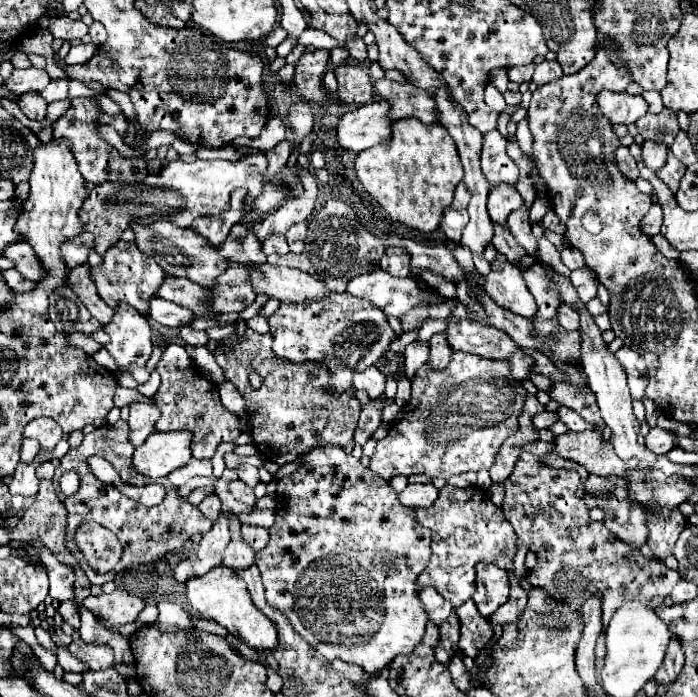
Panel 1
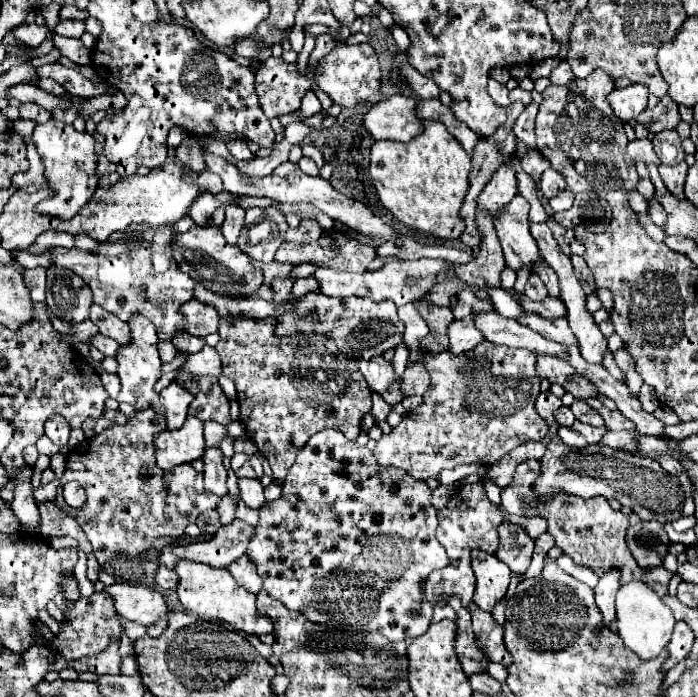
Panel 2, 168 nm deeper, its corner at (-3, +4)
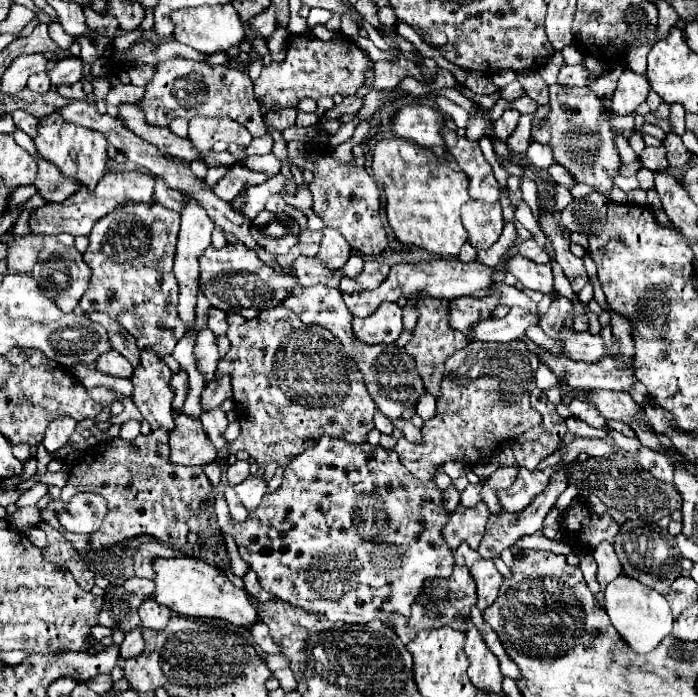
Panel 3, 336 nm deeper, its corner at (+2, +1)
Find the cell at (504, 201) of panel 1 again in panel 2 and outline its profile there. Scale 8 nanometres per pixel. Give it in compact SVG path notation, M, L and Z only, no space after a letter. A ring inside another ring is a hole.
M516 195L508 205L508 213L504 213L504 217L496 217L494 229L500 239L506 265L514 271L526 267L534 273L534 263L542 261L542 255L538 251L534 237L530 235L528 211L528 201Z

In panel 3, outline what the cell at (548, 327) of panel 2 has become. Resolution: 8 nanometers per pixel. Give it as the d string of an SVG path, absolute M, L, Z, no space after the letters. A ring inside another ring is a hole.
M563 326L559 330L559 340L565 344L563 356L571 360L597 362L605 354L605 344L601 336L591 336L589 332L579 332L569 326Z

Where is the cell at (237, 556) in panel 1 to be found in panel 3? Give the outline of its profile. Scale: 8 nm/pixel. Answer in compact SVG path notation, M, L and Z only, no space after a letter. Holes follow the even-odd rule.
M249 570L245 576L243 576L243 584L245 584L245 590L257 600L257 602L265 602L265 600L271 600L269 592L265 592L259 582L257 582L257 576L253 570Z

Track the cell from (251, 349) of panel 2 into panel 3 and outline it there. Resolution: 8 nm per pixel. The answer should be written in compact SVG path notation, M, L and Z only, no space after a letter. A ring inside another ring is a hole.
M283 306L261 310L255 318L227 314L227 324L231 348L217 364L217 376L229 374L233 386L233 410L241 424L241 434L233 444L229 444L229 454L245 450L259 464L275 462L279 468L285 468L291 458L309 448L323 432L353 444L365 442L373 428L373 414L377 406L365 390L361 372L345 356L341 342L329 330L303 324L299 316Z

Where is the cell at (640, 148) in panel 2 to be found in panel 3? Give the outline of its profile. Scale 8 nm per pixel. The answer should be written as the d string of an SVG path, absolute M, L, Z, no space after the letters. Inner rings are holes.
M647 146L647 148L641 152L639 160L641 160L641 164L643 164L645 168L649 168L651 172L665 172L665 170L669 170L667 158L665 158L665 148L663 148L663 146L659 146L659 148L649 148L649 146Z

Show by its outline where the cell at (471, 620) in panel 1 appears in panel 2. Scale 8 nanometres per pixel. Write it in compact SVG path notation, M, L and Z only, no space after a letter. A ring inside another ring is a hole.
M470 603L468 611L472 615L472 625L474 625L478 645L492 657L494 663L500 663L504 667L512 665L512 655L506 651L506 645L502 639L504 635L502 625L498 625L494 617L490 613L484 613L476 603Z

